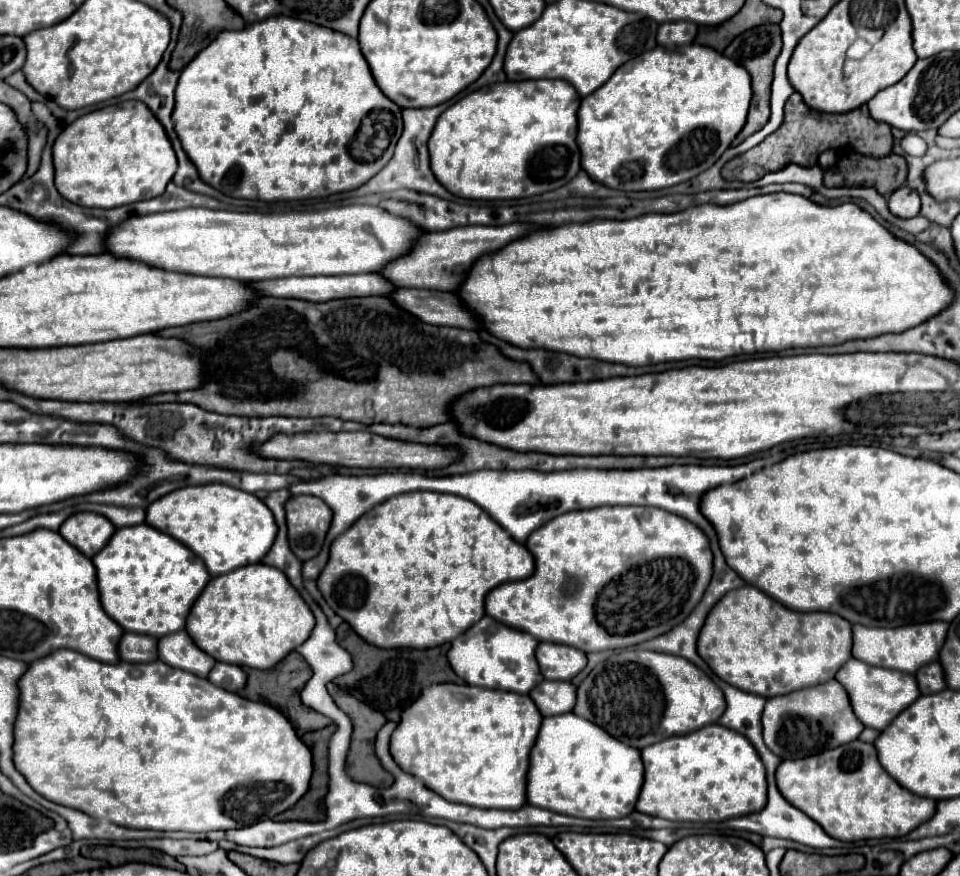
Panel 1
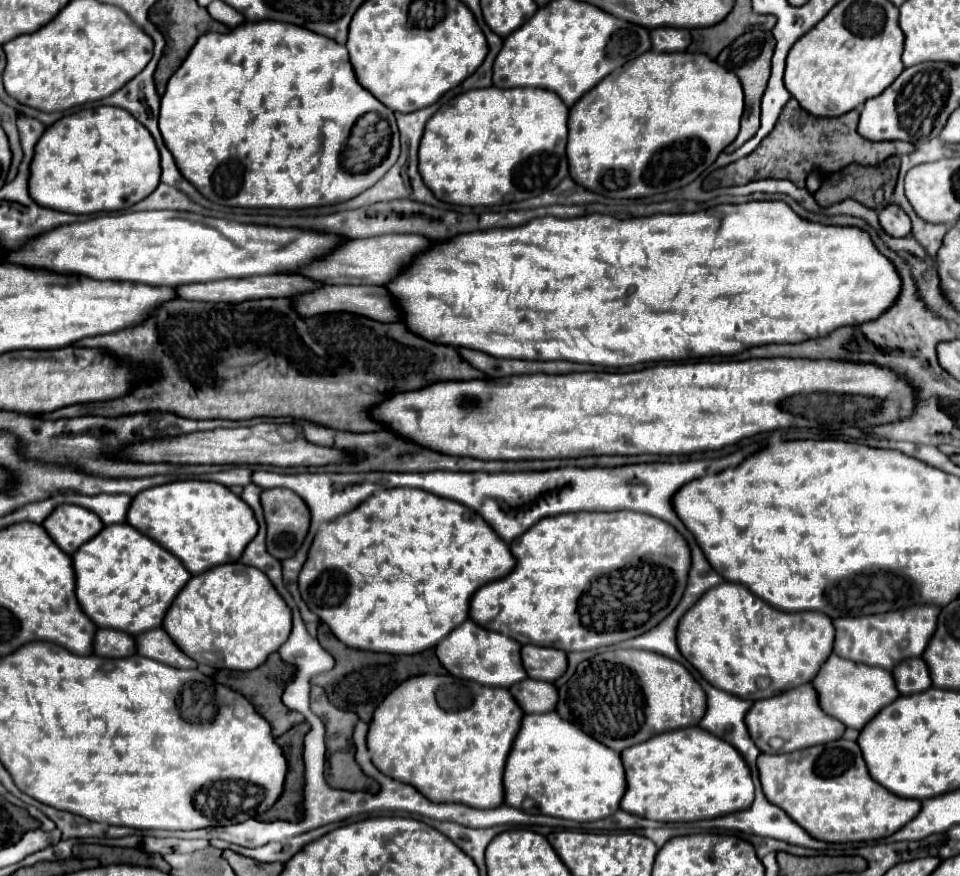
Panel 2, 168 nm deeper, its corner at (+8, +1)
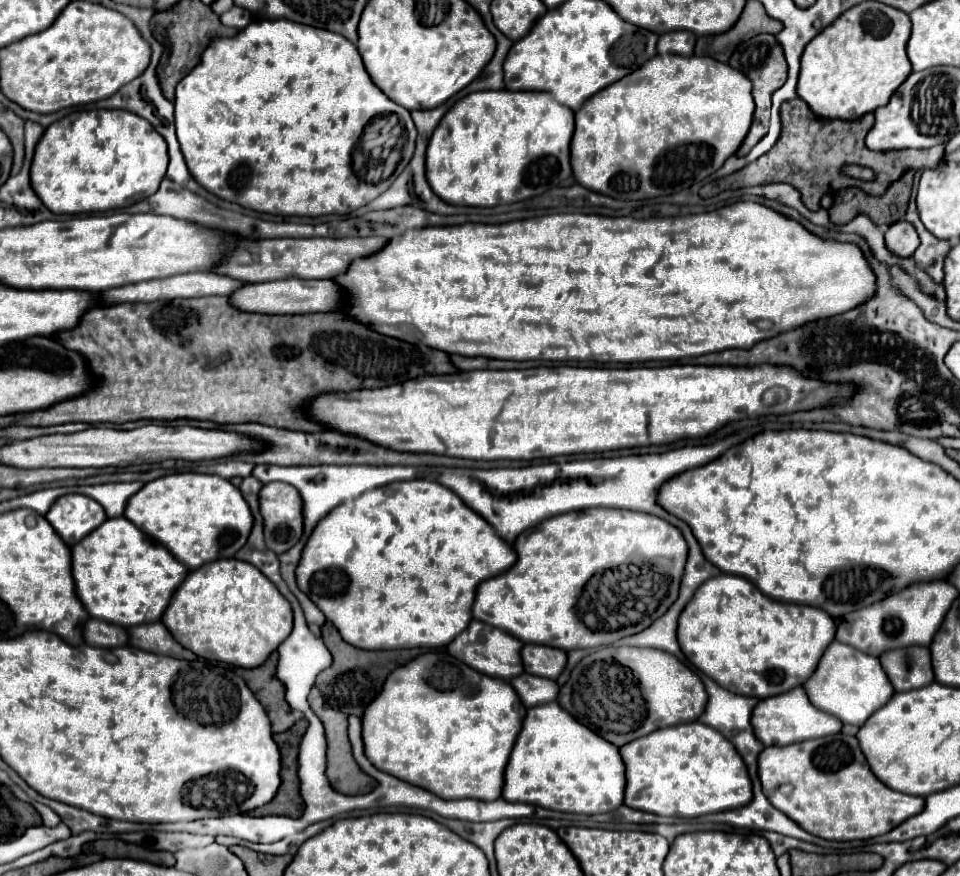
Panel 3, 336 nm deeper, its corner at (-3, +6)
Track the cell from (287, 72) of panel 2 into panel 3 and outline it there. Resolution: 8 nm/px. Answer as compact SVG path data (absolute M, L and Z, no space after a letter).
M267 19L267 21L255 21L249 23L241 33L235 37L221 37L213 39L207 49L203 51L199 63L189 71L177 85L177 99L175 99L175 127L177 127L177 139L181 143L181 151L185 157L185 163L195 177L195 181L205 187L209 193L239 203L241 207L273 213L273 215L307 215L307 217L319 217L319 215L345 215L351 213L363 205L367 205L371 199L381 195L381 191L389 189L389 183L405 169L409 159L415 151L415 125L411 121L411 115L405 107L393 103L375 83L369 79L357 47L347 41L345 37L293 23L287 19Z

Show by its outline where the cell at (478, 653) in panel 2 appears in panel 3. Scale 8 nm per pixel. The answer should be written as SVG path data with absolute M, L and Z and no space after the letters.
M473 619L469 623L469 627L461 635L457 635L457 639L453 639L453 643L447 647L447 651L455 659L459 659L461 663L469 665L471 669L475 669L479 673L511 681L513 677L517 677L525 671L523 663L521 663L521 647L523 647L521 639L515 639L507 631L501 631L497 627L489 627L487 623Z

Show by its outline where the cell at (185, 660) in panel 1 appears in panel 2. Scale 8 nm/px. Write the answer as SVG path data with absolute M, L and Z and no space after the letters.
M154 628L150 632L138 634L136 638L138 644L138 654L158 660L162 664L170 664L172 668L196 668L198 664L186 656L174 642L172 638L162 630L162 628Z

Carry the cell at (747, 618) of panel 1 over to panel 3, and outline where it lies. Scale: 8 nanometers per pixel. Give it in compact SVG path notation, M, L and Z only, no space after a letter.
M721 573L719 577L705 581L687 603L685 611L679 617L677 639L685 657L705 675L715 679L721 687L739 695L765 699L769 695L781 695L793 687L803 685L817 669L817 663L825 649L833 643L835 629L837 627L833 617L823 609L775 601L753 587L751 581Z

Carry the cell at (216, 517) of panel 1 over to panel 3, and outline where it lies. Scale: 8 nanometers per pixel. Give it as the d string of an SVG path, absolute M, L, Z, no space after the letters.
M175 473L149 481L129 501L125 517L133 519L133 523L137 523L141 531L149 533L149 537L157 539L159 543L165 543L165 547L169 547L169 551L173 551L173 555L177 555L177 559L181 559L181 563L185 563L191 571L215 559L233 557L245 545L253 529L253 515L241 491L219 475L203 475L203 473Z

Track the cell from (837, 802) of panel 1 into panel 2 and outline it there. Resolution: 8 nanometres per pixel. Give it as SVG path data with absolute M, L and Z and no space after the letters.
M844 738L790 754L760 754L756 766L764 796L822 842L880 840L894 834L920 812L918 800L900 798L874 782L858 744Z

